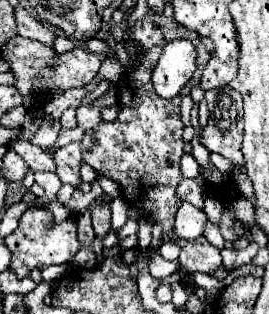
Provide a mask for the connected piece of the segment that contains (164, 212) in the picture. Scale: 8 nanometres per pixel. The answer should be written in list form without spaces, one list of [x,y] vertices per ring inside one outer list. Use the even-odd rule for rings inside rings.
[[[154,46],[152,50],[148,50],[148,54],[144,54],[140,66],[124,74],[122,84],[118,84],[118,104],[122,104],[118,118],[112,122],[100,122],[98,128],[92,128],[84,134],[82,158],[86,164],[96,168],[98,174],[120,184],[120,192],[130,206],[138,206],[142,208],[142,214],[150,214],[152,220],[160,220],[160,226],[164,230],[162,242],[178,242],[178,246],[182,248],[180,266],[188,268],[190,276],[194,272],[212,274],[222,264],[218,248],[214,248],[204,236],[196,240],[170,238],[174,228],[174,216],[180,206],[176,186],[182,182],[180,158],[184,154],[184,124],[180,118],[180,102],[182,96],[188,94],[192,84],[188,84],[178,96],[170,100],[160,98],[152,86],[152,70],[158,64],[160,52],[162,46]]]

